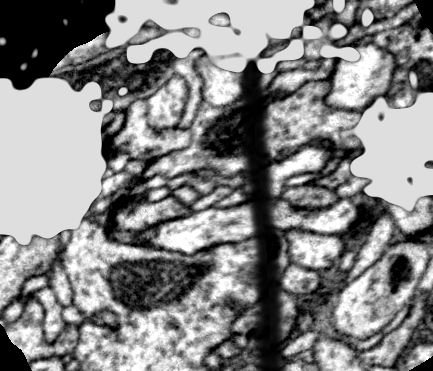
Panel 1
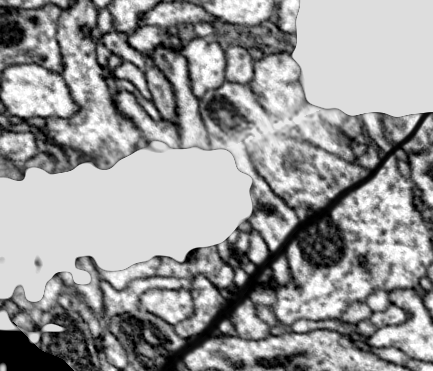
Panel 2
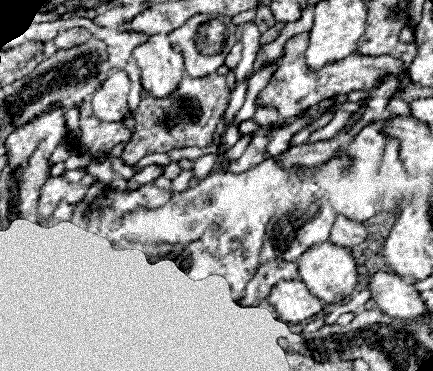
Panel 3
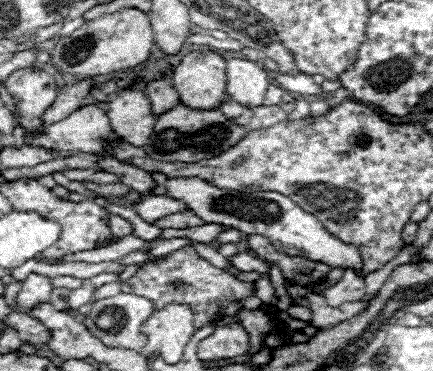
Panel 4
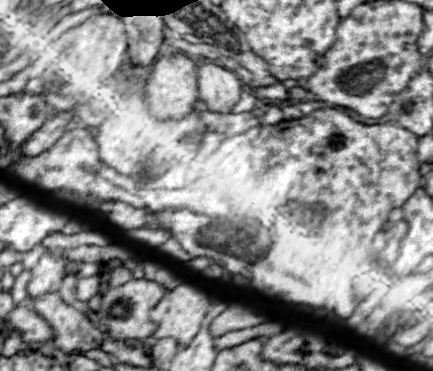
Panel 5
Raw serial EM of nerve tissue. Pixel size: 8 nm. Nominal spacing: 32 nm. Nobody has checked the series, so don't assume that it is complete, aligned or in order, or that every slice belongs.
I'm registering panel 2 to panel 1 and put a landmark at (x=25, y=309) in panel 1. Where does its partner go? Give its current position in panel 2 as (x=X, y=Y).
(x=390, y=346)

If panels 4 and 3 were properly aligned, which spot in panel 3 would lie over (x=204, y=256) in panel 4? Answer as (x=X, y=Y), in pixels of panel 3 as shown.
(x=187, y=148)

